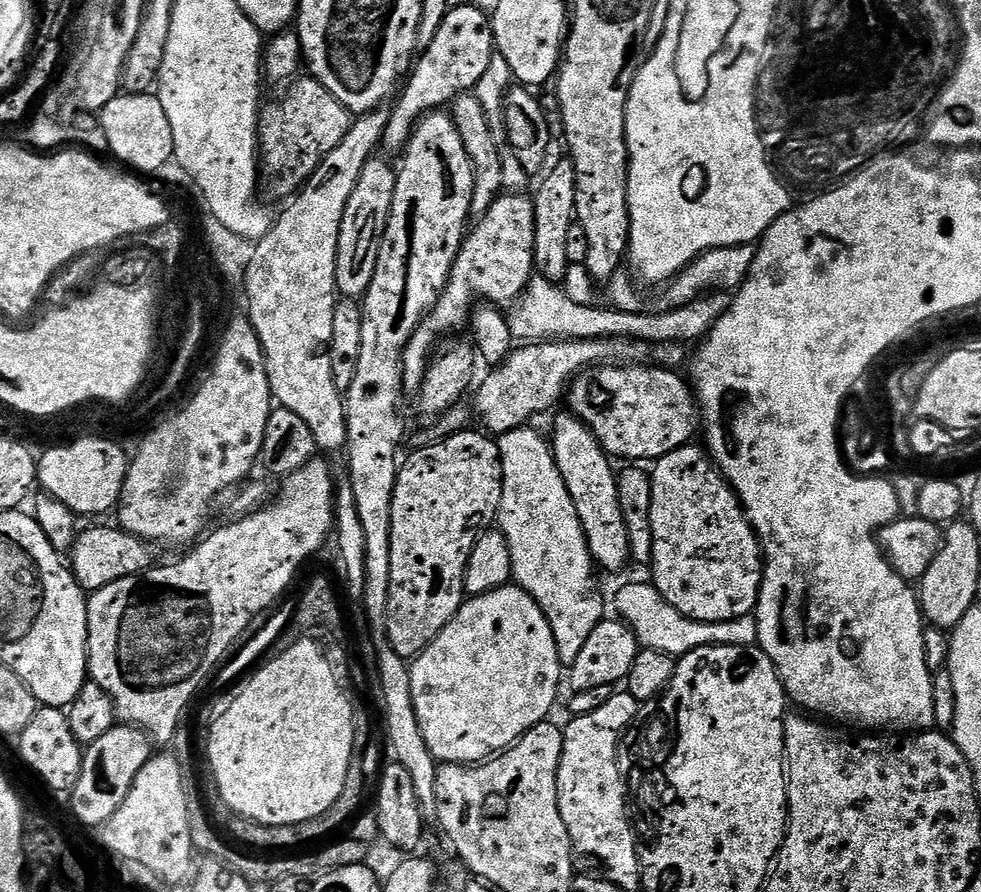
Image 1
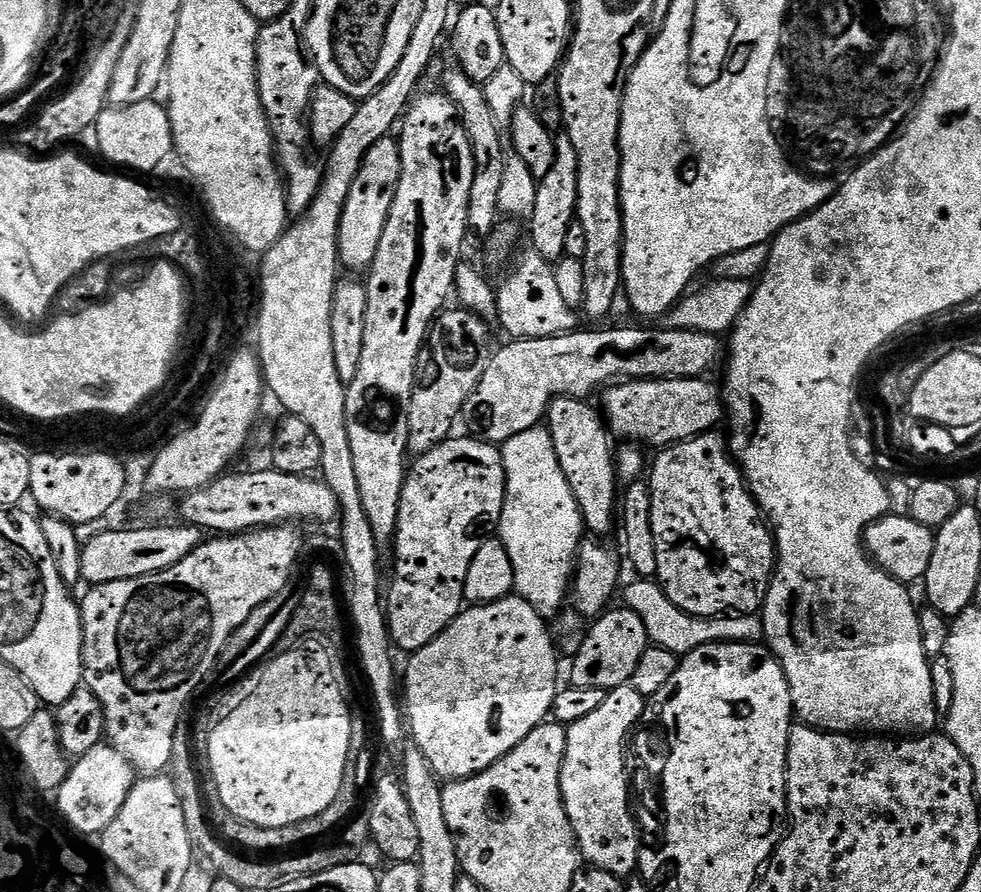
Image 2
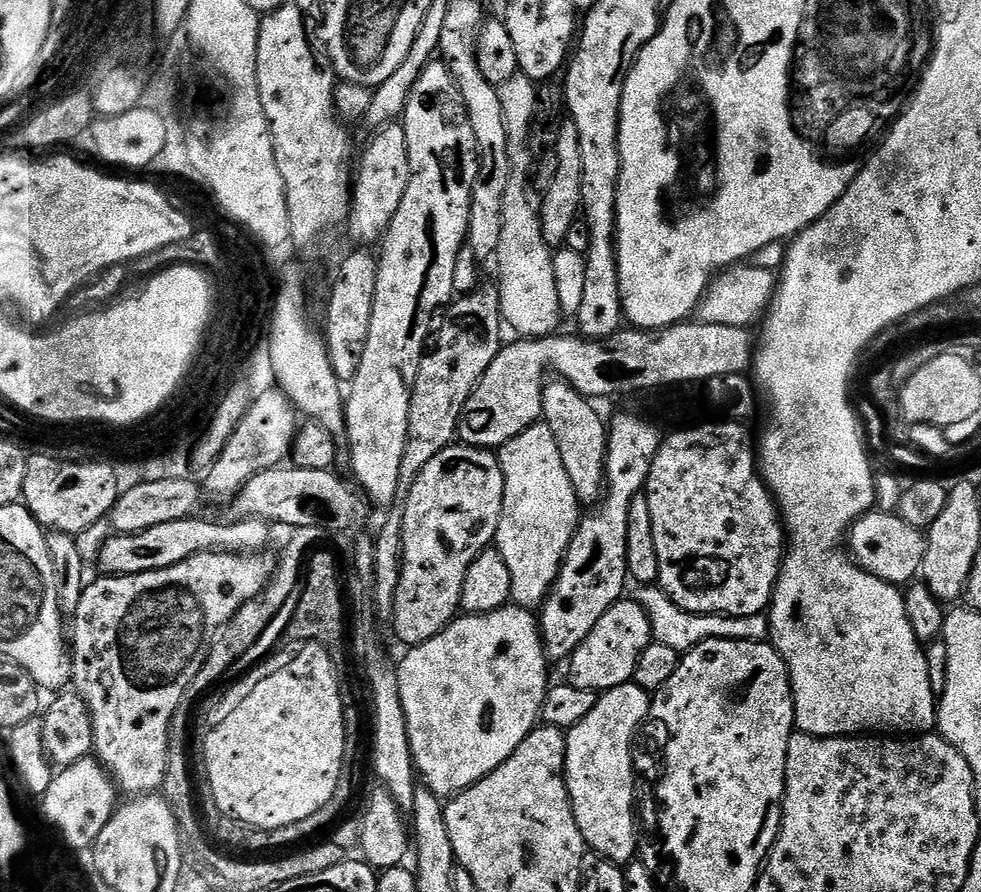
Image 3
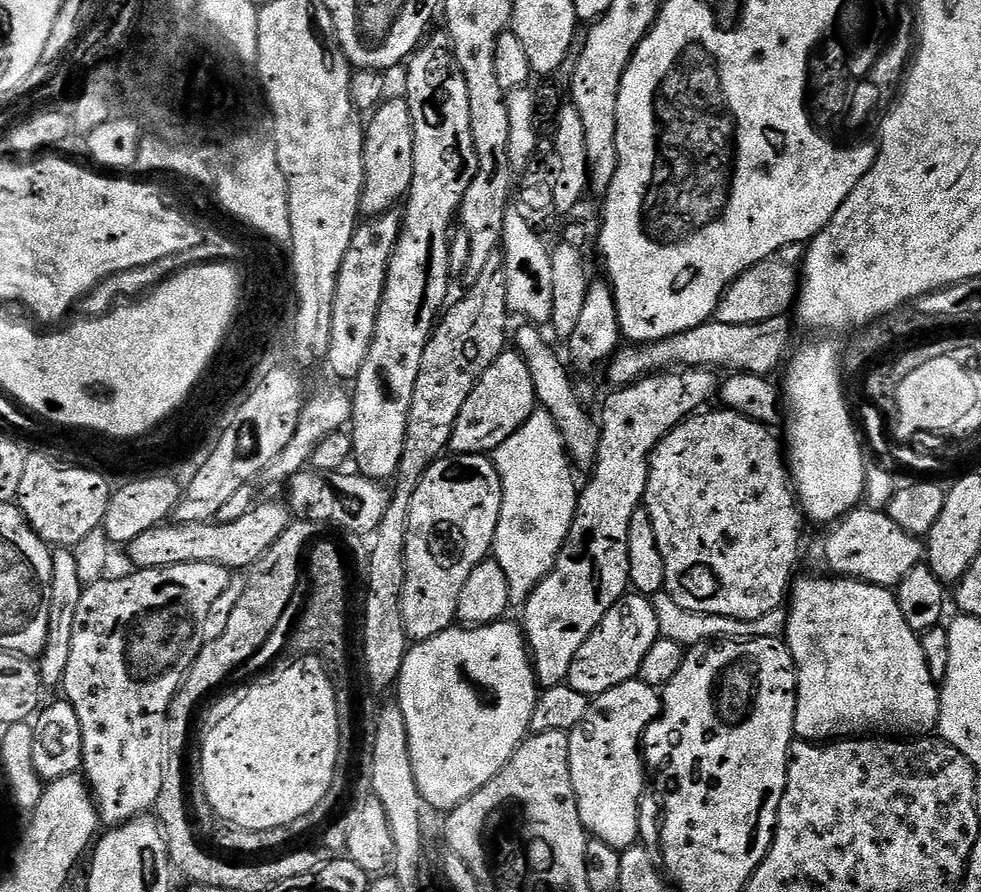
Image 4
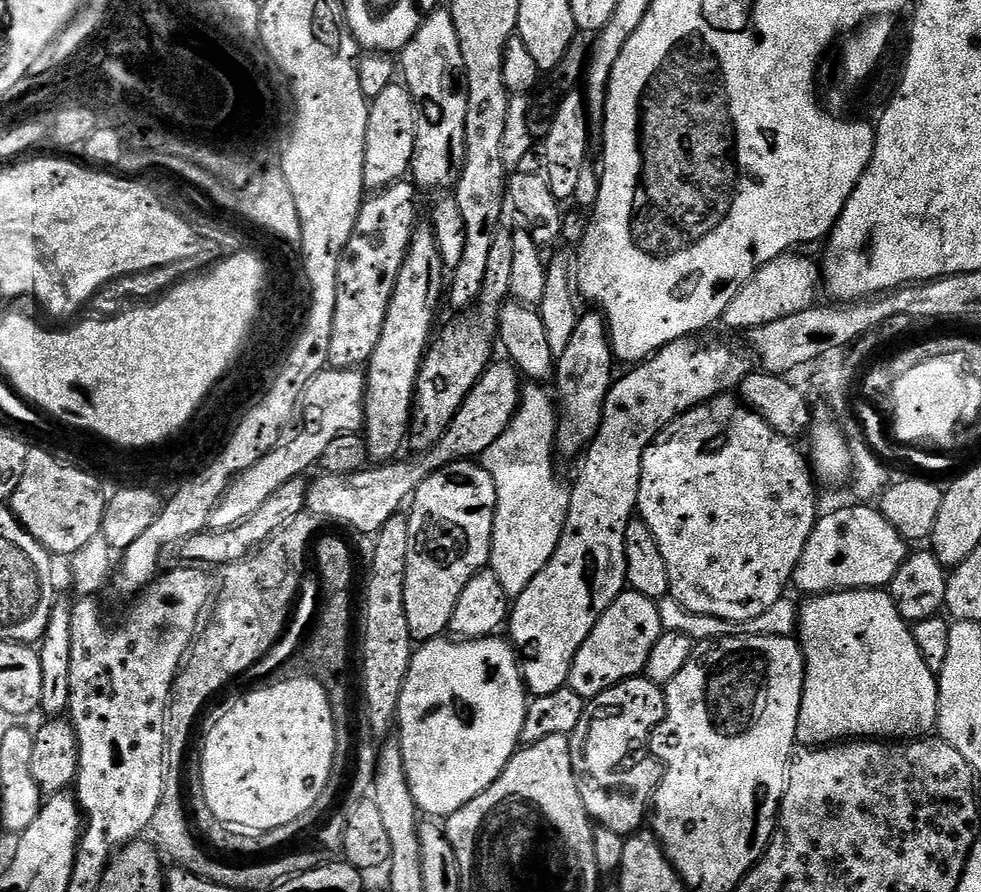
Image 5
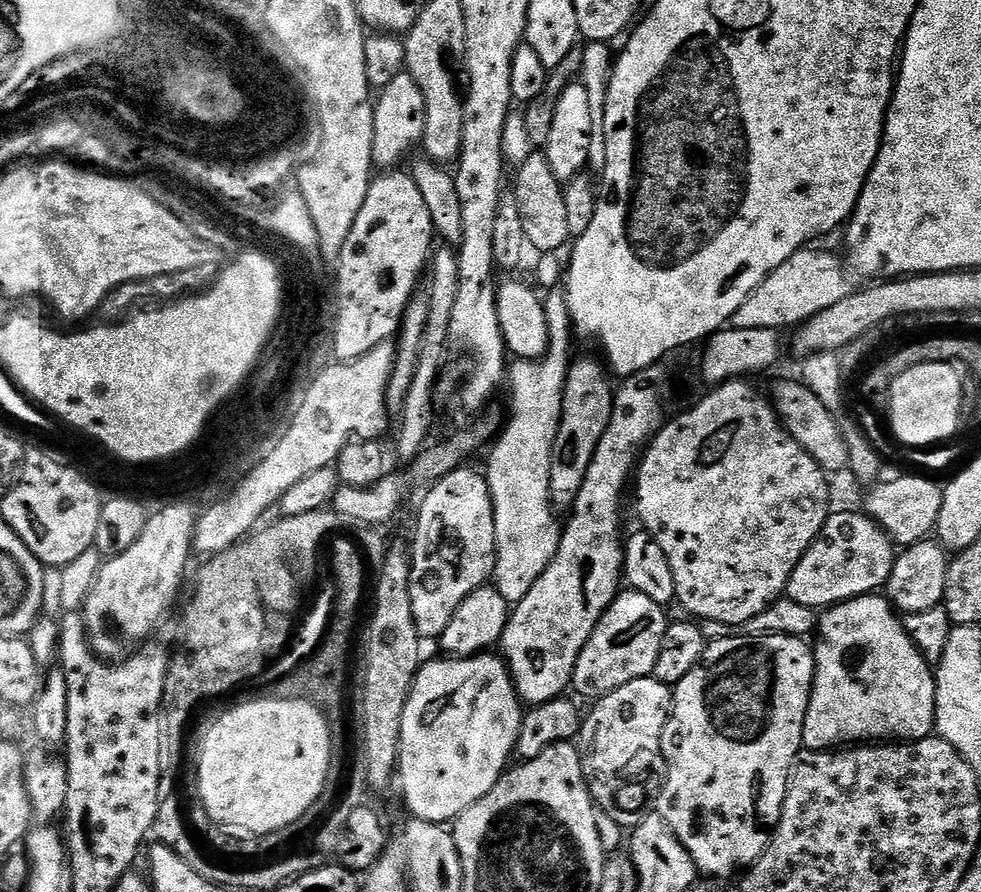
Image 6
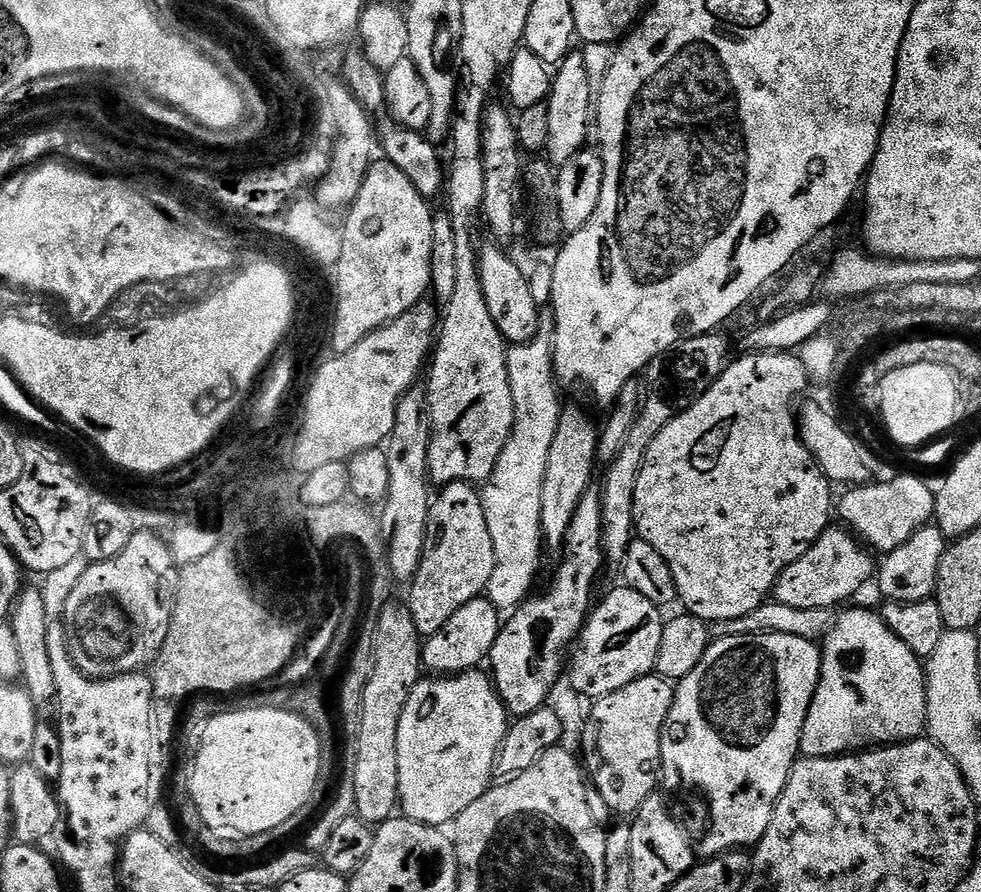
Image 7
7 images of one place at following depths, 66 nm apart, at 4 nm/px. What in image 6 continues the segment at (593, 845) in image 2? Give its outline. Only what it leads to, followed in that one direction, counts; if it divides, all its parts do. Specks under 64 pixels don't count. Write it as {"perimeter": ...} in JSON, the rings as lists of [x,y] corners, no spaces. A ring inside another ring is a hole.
{"perimeter":[[[643,676],[600,697],[583,717],[575,746],[580,752],[584,781],[588,784],[593,804],[610,814],[614,822],[622,826],[635,825],[638,817],[647,809],[644,807],[647,806],[648,799],[650,804],[654,793],[663,785],[666,765],[660,749],[660,739],[668,721],[668,713],[672,710],[672,694],[673,689],[658,682],[655,676]]]}

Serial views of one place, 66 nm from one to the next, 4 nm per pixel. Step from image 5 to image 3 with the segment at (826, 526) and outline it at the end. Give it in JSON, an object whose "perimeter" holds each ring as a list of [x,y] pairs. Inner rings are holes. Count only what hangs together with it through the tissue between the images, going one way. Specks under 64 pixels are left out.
{"perimeter":[[[873,510],[852,525],[846,544],[851,559],[870,575],[887,584],[907,586],[921,575],[928,542],[921,529],[910,526],[910,522],[903,520],[897,513]]]}

